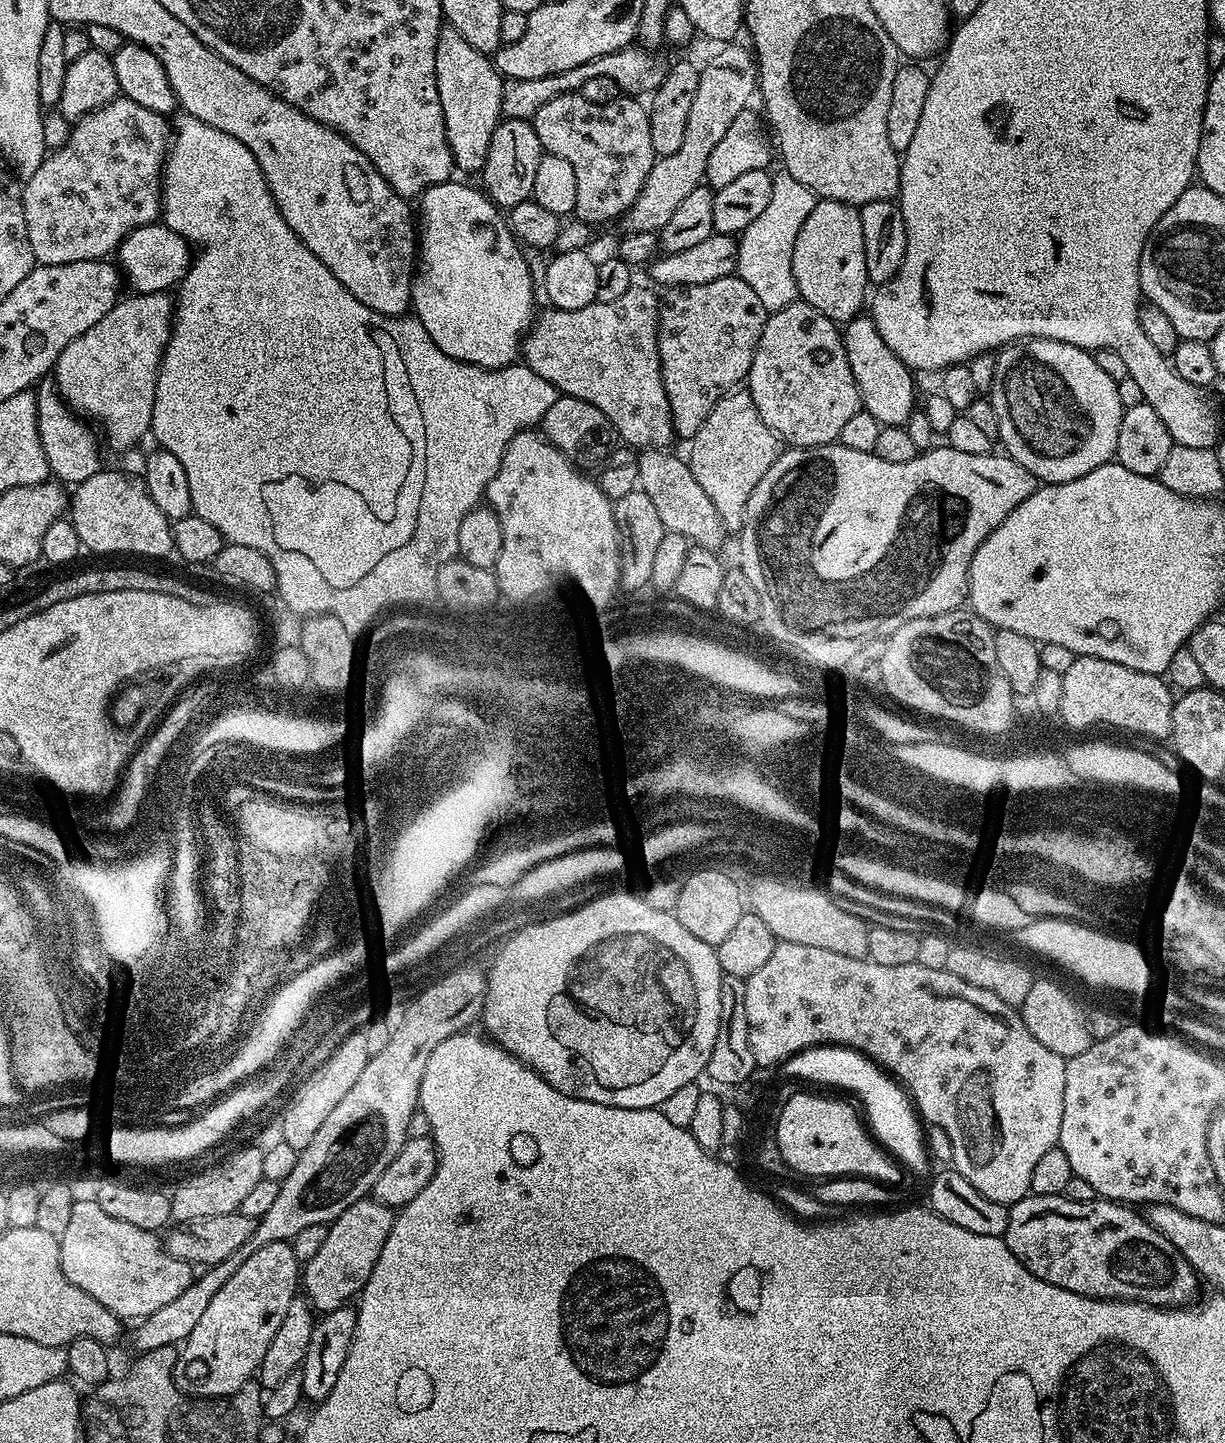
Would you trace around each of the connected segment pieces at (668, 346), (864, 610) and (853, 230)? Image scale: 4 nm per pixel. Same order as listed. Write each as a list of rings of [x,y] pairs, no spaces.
[[[737,274],[698,286],[686,284],[663,293],[660,302],[658,354],[662,366],[662,382],[666,398],[670,402],[672,425],[681,441],[691,441],[692,436],[698,434],[698,430],[702,430],[702,422],[710,418],[710,410],[714,410],[716,403],[727,392],[733,391],[739,385],[736,384],[739,380],[741,383],[747,377],[754,362],[758,338],[762,338],[764,323],[769,315],[770,313],[763,308],[761,299]]]
[[[839,442],[814,446],[813,448],[797,448],[792,446],[787,450],[781,451],[780,457],[774,462],[774,466],[770,466],[770,470],[766,470],[766,474],[762,474],[762,482],[758,482],[758,486],[754,486],[754,494],[750,494],[750,502],[746,502],[744,525],[740,527],[738,533],[738,539],[740,539],[740,560],[738,560],[738,567],[742,570],[742,574],[746,574],[746,578],[750,578],[750,583],[754,585],[754,590],[758,590],[760,608],[759,628],[761,627],[766,635],[778,642],[779,646],[784,651],[788,652],[798,661],[816,668],[834,670],[844,667],[849,662],[850,657],[853,656],[853,640],[872,640],[875,636],[887,638],[894,634],[894,630],[898,630],[898,626],[906,626],[906,622],[910,622],[914,618],[930,618],[938,614],[957,611],[968,598],[968,571],[970,570],[970,562],[974,558],[978,546],[982,546],[982,542],[986,542],[986,538],[989,534],[991,534],[1013,510],[1018,506],[1022,506],[1022,502],[1026,502],[1026,498],[1030,498],[1030,494],[1034,494],[1038,487],[1036,476],[1030,474],[1030,470],[1026,470],[1026,466],[1014,462],[1011,456],[1007,454],[999,454],[1000,456],[996,455],[997,454],[962,454],[962,450],[954,450],[947,446],[941,446],[941,448],[939,448],[939,446],[933,446],[928,451],[921,451],[910,462],[885,462],[883,458],[878,458],[872,452],[850,450],[850,446],[842,446]]]
[[[817,199],[794,242],[793,274],[799,299],[826,314],[826,318],[847,322],[861,315],[863,308],[860,307],[863,304],[865,307],[870,285],[866,274],[866,250],[862,246],[862,222],[853,205]]]

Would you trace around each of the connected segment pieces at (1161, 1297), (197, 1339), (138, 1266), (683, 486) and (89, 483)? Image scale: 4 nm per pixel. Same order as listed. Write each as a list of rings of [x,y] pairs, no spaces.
[[[1031,1194],[1023,1196],[1016,1204],[1008,1208],[1008,1225],[1003,1234],[1006,1246],[1015,1256],[1021,1260],[1037,1276],[1054,1286],[1062,1286],[1062,1290],[1070,1290],[1074,1294],[1082,1294],[1090,1298],[1099,1300],[1137,1300],[1140,1304],[1152,1304],[1156,1308],[1175,1308],[1177,1306],[1188,1306],[1197,1299],[1196,1283],[1198,1277],[1195,1270],[1182,1258],[1182,1254],[1176,1247],[1165,1238],[1165,1236],[1156,1229],[1153,1224],[1148,1223],[1143,1215],[1140,1216],[1135,1207],[1121,1204],[1114,1200],[1105,1200],[1097,1198],[1090,1202],[1074,1202],[1069,1196],[1033,1196]]]
[[[289,1241],[270,1242],[254,1250],[254,1254],[250,1254],[250,1258],[246,1258],[234,1274],[230,1274],[230,1280],[222,1286],[222,1290],[214,1294],[210,1306],[206,1306],[206,1311],[202,1313],[202,1319],[195,1324],[194,1330],[190,1330],[179,1349],[176,1366],[172,1369],[178,1390],[182,1390],[188,1398],[223,1398],[234,1395],[246,1381],[253,1379],[260,1371],[262,1358],[266,1358],[266,1349],[270,1347],[270,1342],[274,1342],[274,1334],[278,1334],[278,1326],[282,1326],[282,1318],[286,1318],[286,1310],[290,1310],[290,1302],[297,1299],[301,1280],[302,1264]]]
[[[92,1198],[73,1203],[70,1223],[58,1239],[66,1278],[121,1318],[154,1314],[166,1302],[174,1302],[194,1279],[193,1265],[172,1256],[157,1233],[110,1218]]]
[[[644,450],[639,453],[638,478],[639,491],[654,502],[658,510],[658,518],[662,518],[665,529],[682,534],[693,545],[701,548],[719,549],[719,544],[726,537],[726,529],[718,518],[718,510],[714,510],[714,502],[706,498],[706,490],[698,486],[698,478],[694,478],[692,467],[687,459],[671,456],[668,450]]]
[[[101,470],[75,485],[73,492],[70,519],[87,551],[133,552],[136,556],[164,556],[173,551],[172,524],[150,498],[143,479]]]

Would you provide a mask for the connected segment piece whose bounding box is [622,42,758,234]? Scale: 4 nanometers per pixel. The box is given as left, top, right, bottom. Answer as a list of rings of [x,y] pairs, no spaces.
[[[728,42],[720,48],[700,68],[698,91],[690,105],[690,118],[686,122],[686,138],[674,154],[659,157],[650,170],[636,201],[628,207],[622,217],[622,224],[628,232],[659,233],[670,222],[670,218],[682,206],[690,190],[701,187],[706,180],[706,162],[714,146],[726,135],[734,118],[749,107],[758,92],[758,73],[753,53],[740,42]]]

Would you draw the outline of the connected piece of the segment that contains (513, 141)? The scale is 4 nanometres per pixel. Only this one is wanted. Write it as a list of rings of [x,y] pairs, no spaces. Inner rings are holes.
[[[501,119],[490,138],[490,150],[486,150],[486,162],[482,173],[482,179],[484,179],[482,188],[488,199],[501,210],[518,206],[518,202],[531,200],[534,173],[538,170],[541,155],[538,134],[531,120]]]

